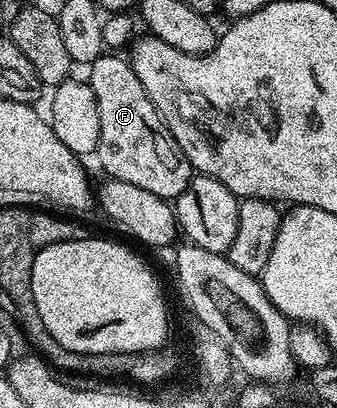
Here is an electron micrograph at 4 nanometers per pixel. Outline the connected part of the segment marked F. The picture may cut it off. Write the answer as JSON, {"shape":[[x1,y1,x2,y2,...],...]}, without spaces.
{"shape":[[103,55,90,62,88,83,96,95,96,111,100,111,100,135,96,160,102,164,107,178,144,187,152,195,176,199,186,190,192,166,184,151,162,122,152,99,144,91,136,71,125,56]]}

